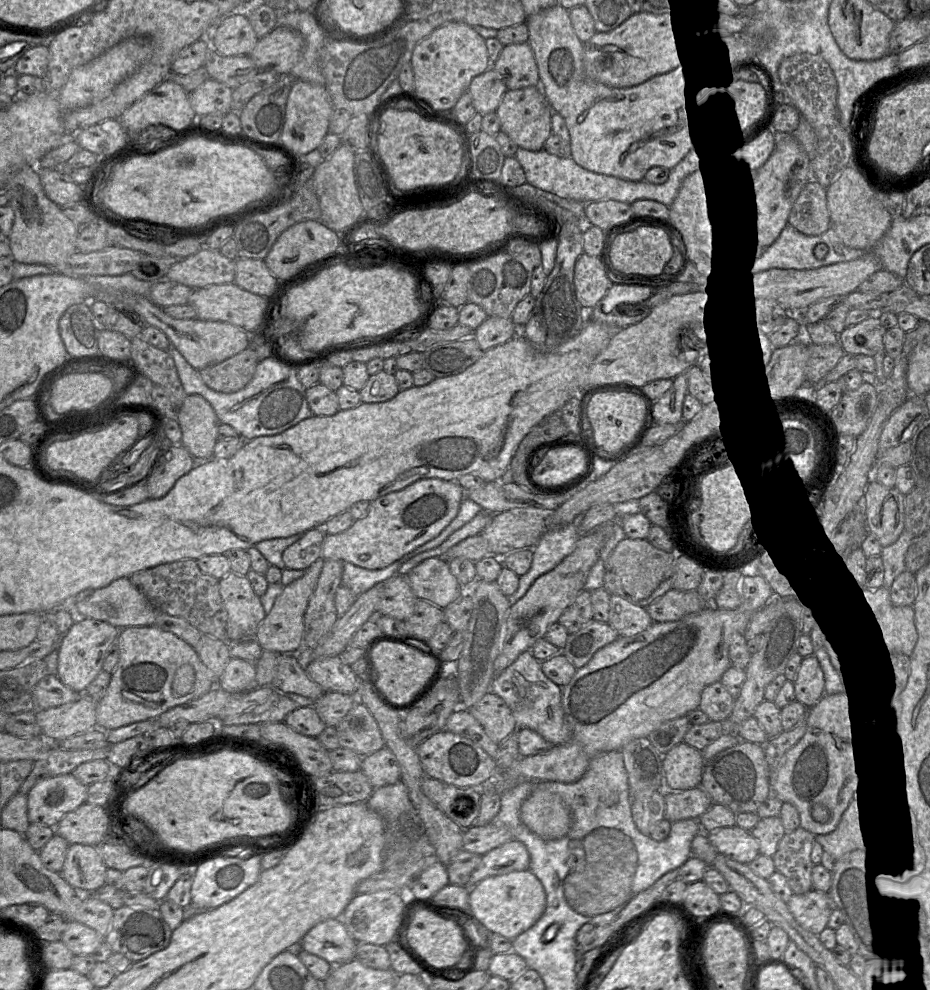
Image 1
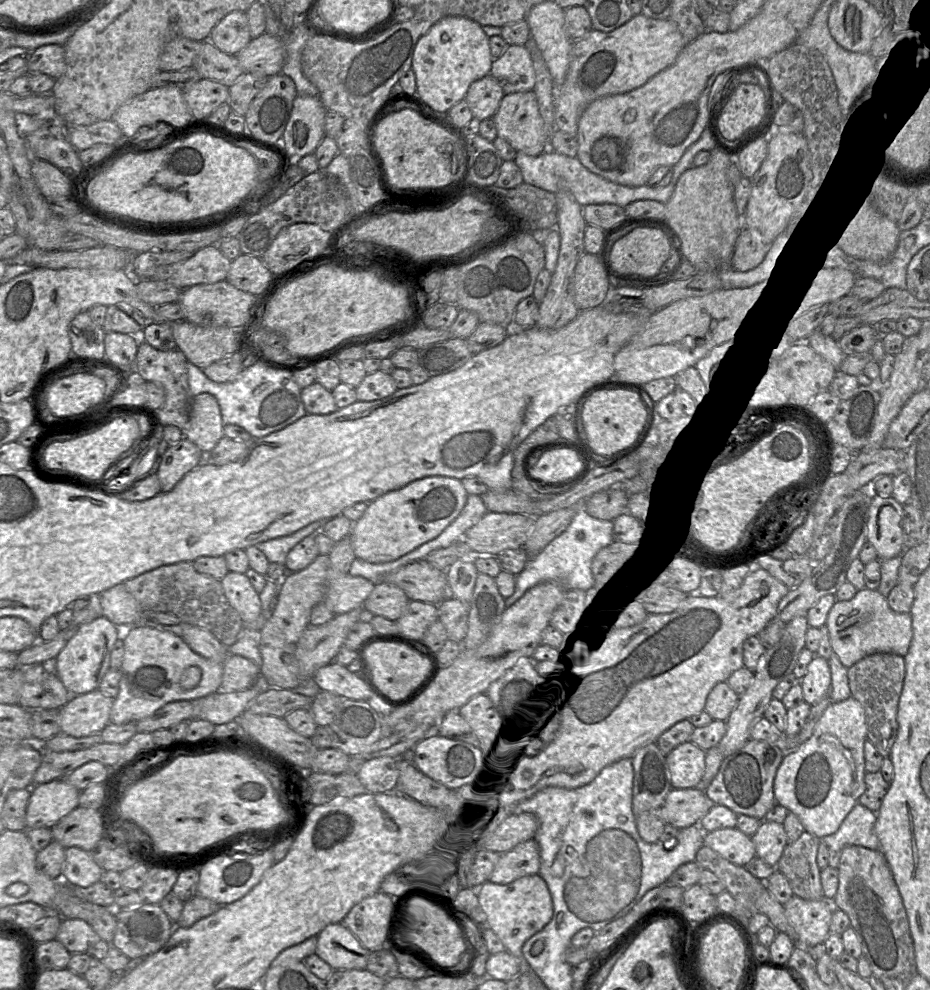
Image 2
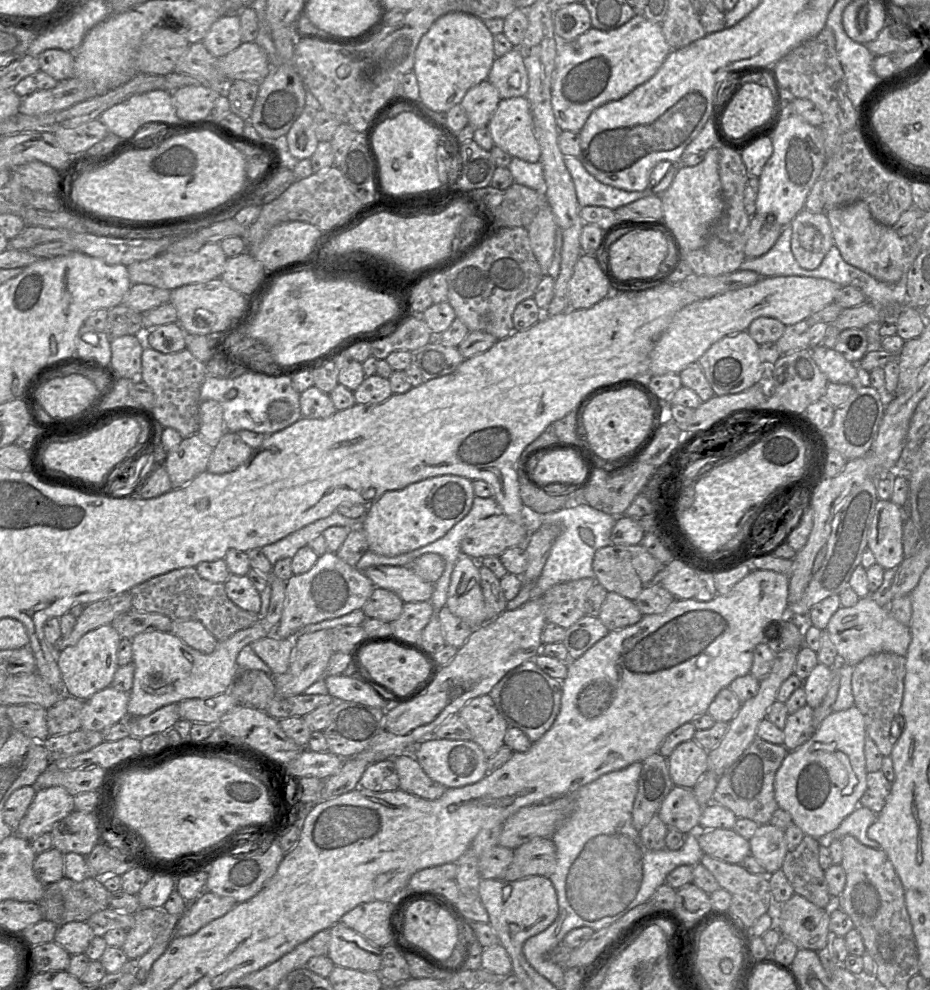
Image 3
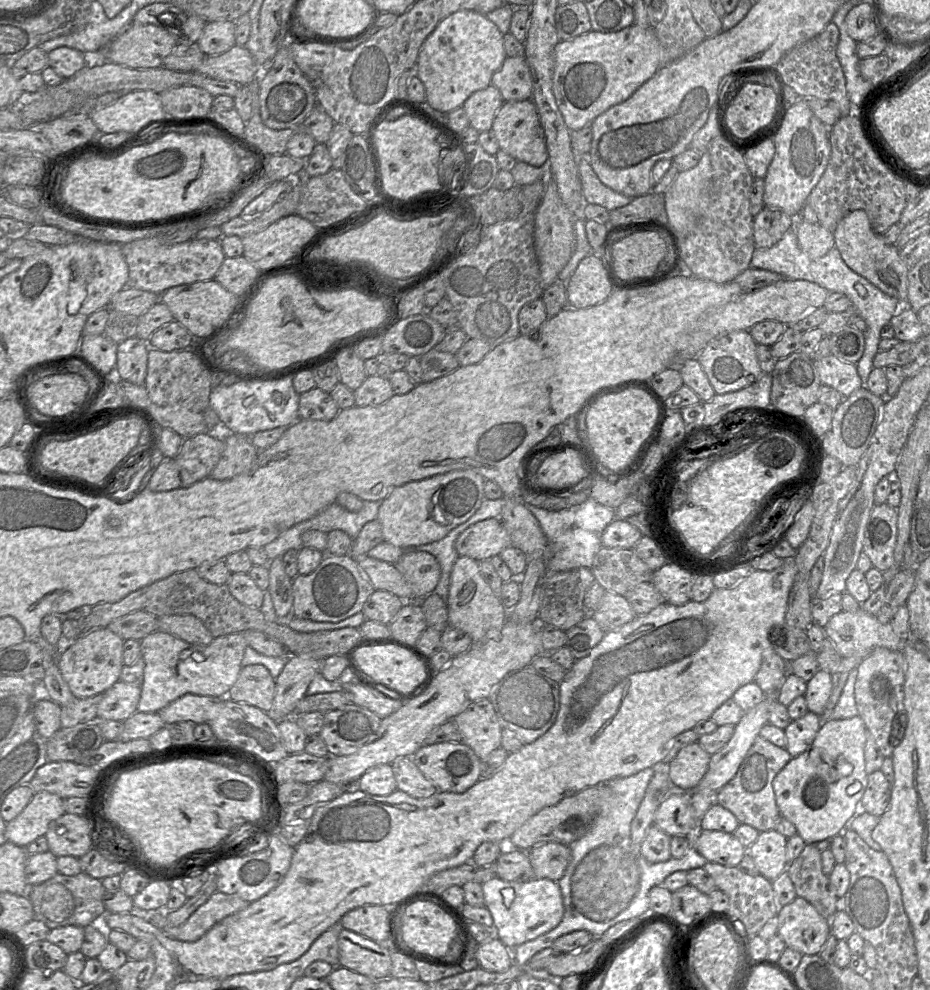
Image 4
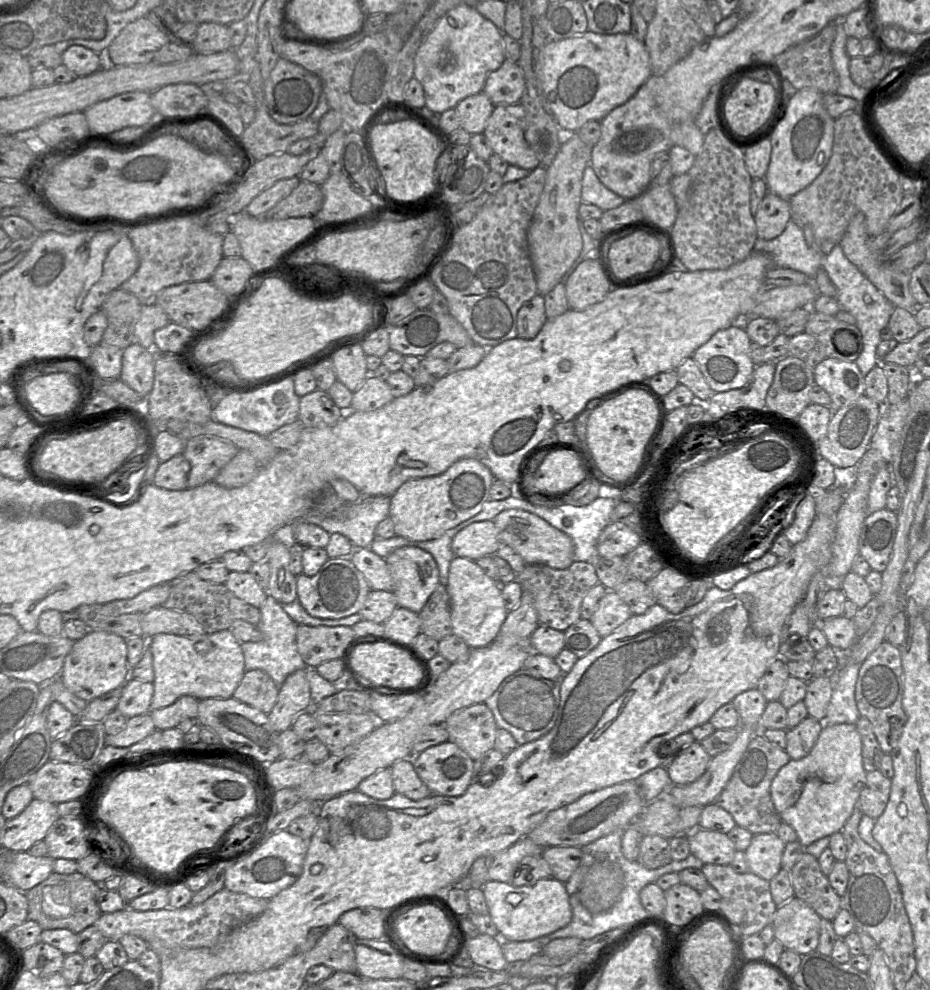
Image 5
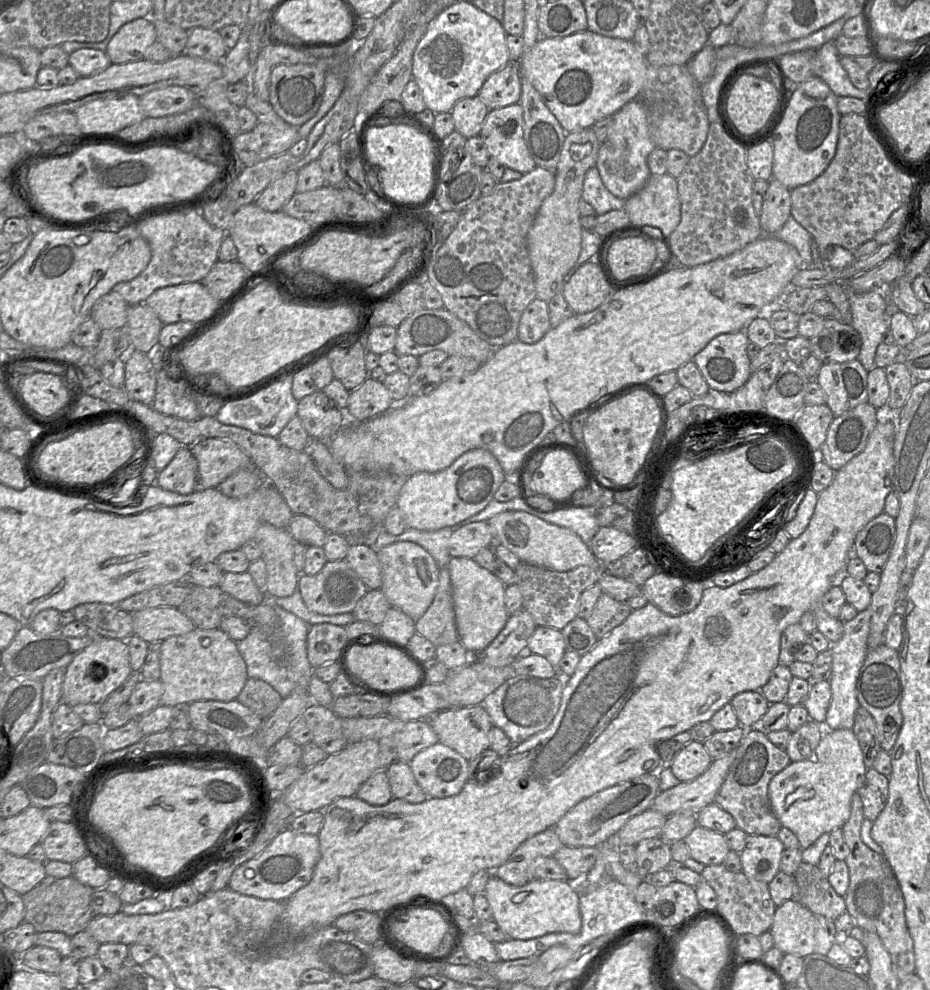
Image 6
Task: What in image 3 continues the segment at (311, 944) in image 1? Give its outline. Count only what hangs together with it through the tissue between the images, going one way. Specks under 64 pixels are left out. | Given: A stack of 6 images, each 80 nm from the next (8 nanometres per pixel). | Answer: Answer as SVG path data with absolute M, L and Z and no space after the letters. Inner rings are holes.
M341 922L329 930L330 942L327 956L335 966L366 972L379 972L383 948L372 945L360 933Z

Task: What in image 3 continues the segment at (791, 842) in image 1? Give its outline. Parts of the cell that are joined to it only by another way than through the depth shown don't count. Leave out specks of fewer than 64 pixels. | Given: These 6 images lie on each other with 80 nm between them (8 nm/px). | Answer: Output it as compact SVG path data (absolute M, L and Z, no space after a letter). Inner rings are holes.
M805 835L798 847L789 851L781 870L798 894L821 909L830 910L835 904L829 893L824 871L819 864L820 841Z

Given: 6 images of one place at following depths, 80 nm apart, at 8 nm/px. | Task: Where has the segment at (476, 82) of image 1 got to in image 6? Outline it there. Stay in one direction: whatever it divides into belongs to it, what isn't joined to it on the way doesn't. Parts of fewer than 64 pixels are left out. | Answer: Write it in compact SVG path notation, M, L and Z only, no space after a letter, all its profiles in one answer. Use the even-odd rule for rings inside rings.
M478 96L459 100L451 110L455 131L466 138L479 135L489 111Z

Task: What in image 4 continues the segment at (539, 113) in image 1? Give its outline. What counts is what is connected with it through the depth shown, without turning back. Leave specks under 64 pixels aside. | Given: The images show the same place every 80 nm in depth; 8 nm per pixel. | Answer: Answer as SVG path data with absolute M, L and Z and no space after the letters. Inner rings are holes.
M532 99L505 101L495 114L491 131L494 133L499 148L517 161L532 166L543 166L548 160L545 135Z

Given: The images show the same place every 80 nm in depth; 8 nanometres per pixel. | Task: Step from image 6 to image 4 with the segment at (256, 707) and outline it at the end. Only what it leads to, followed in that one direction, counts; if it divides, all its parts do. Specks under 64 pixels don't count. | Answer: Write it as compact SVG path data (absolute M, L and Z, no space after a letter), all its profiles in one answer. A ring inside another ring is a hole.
M260 664L242 667L226 698L269 712L275 696L275 679Z

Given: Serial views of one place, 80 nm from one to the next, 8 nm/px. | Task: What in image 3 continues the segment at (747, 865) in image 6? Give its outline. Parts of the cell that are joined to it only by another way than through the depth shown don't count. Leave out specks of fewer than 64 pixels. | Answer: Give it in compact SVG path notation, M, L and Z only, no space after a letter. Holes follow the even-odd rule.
M772 824L759 825L754 836L749 840L750 854L771 875L782 868L786 854L785 832Z

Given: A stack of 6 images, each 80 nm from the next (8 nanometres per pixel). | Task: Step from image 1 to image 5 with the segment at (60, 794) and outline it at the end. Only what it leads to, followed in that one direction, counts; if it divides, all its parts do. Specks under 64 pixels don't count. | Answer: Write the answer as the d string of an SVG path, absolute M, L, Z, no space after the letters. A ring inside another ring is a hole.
M34 798L19 815L10 820L6 820L6 824L1 830L2 850L27 852L35 843L45 839L50 828L58 818L57 804Z

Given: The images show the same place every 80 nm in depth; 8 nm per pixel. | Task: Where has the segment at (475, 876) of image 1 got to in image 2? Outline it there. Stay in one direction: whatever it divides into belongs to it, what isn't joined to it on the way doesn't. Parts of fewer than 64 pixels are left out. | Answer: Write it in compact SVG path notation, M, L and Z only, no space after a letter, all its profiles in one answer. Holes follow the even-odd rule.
M534 838L529 839L508 851L497 852L496 863L485 879L508 884L523 876L539 873L540 863L539 845Z

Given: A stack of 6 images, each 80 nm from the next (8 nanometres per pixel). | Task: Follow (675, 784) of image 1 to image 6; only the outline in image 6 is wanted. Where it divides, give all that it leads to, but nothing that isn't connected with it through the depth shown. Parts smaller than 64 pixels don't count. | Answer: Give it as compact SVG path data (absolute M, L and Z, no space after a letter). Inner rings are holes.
M691 740L675 757L671 771L681 782L692 781L703 774L713 759L703 742Z

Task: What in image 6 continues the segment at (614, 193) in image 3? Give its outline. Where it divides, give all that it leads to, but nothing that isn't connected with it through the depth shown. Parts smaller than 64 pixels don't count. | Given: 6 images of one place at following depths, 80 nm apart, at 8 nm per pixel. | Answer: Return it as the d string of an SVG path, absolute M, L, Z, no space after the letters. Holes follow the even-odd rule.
M591 167L585 175L582 199L591 204L596 215L602 215L611 210L624 209L625 200L612 194L603 184L599 170Z

